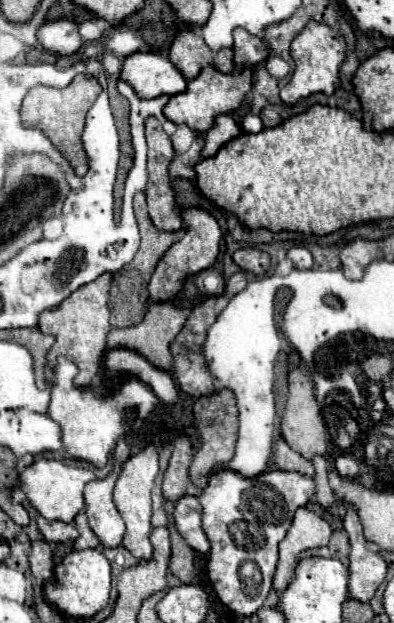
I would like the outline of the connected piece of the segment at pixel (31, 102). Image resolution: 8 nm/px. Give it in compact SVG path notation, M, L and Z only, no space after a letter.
M77 75L63 89L53 89L53 87L45 87L45 85L33 87L25 95L23 105L21 105L23 125L47 133L51 143L65 155L65 159L71 163L71 167L75 169L75 173L79 177L83 177L89 169L85 151L81 147L81 133L83 133L83 125L85 125L85 115L87 115L89 107L93 105L93 101L97 99L99 93L101 93L101 85L97 79L87 79L85 75Z

